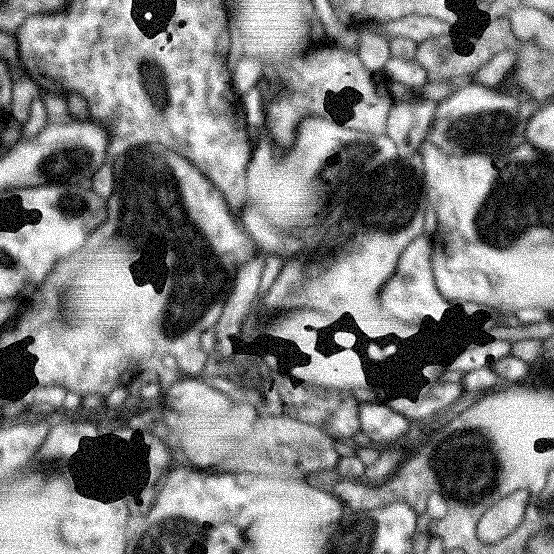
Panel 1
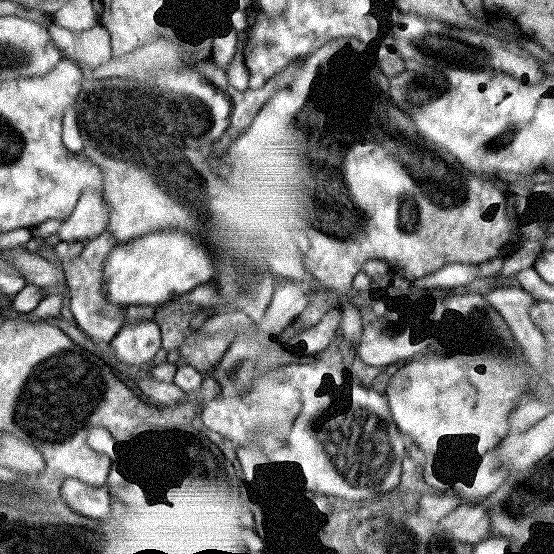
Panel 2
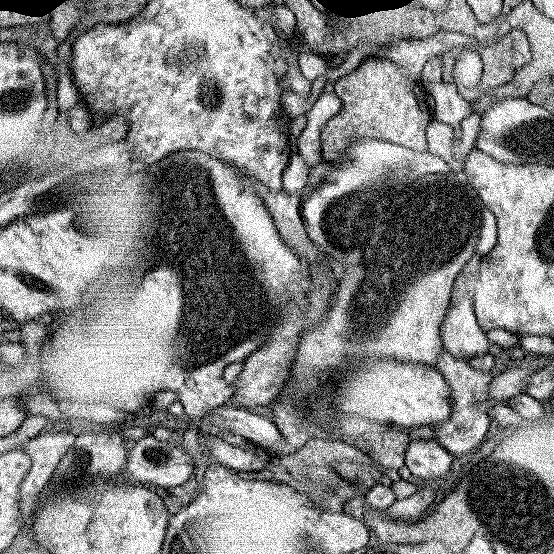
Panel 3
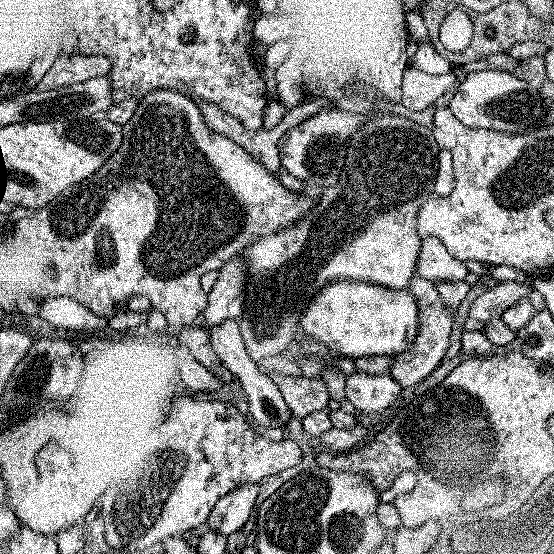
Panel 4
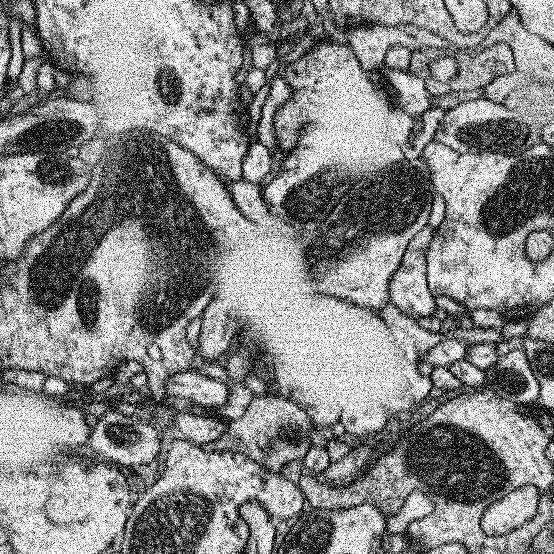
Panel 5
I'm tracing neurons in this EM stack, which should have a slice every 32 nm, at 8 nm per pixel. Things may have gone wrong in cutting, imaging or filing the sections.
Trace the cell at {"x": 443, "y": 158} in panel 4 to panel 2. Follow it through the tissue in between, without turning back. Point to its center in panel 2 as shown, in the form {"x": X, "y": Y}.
{"x": 72, "y": 140}

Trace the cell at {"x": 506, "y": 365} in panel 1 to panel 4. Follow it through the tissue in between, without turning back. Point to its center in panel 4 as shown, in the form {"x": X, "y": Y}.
{"x": 497, "y": 330}

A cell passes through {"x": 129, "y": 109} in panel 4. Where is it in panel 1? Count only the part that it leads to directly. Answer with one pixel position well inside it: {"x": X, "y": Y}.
{"x": 104, "y": 184}

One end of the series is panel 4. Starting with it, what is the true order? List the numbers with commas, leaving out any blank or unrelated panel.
4, 2, 3, 5, 1

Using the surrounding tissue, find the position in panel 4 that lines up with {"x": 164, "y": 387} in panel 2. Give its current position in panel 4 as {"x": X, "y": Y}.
{"x": 342, "y": 431}

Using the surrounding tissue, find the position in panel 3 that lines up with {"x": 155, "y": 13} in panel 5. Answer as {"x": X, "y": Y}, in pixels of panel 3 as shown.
{"x": 195, "y": 19}

